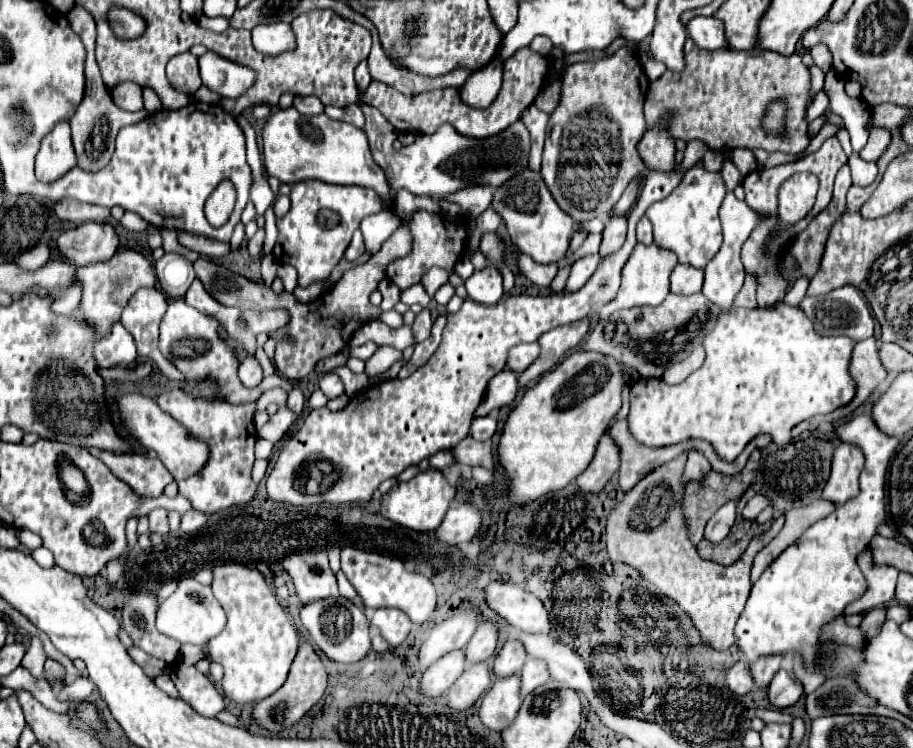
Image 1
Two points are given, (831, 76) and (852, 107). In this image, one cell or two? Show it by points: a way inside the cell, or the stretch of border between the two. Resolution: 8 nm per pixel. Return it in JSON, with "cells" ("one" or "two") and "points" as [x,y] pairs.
{"cells":"one","points":[[849,107]]}

